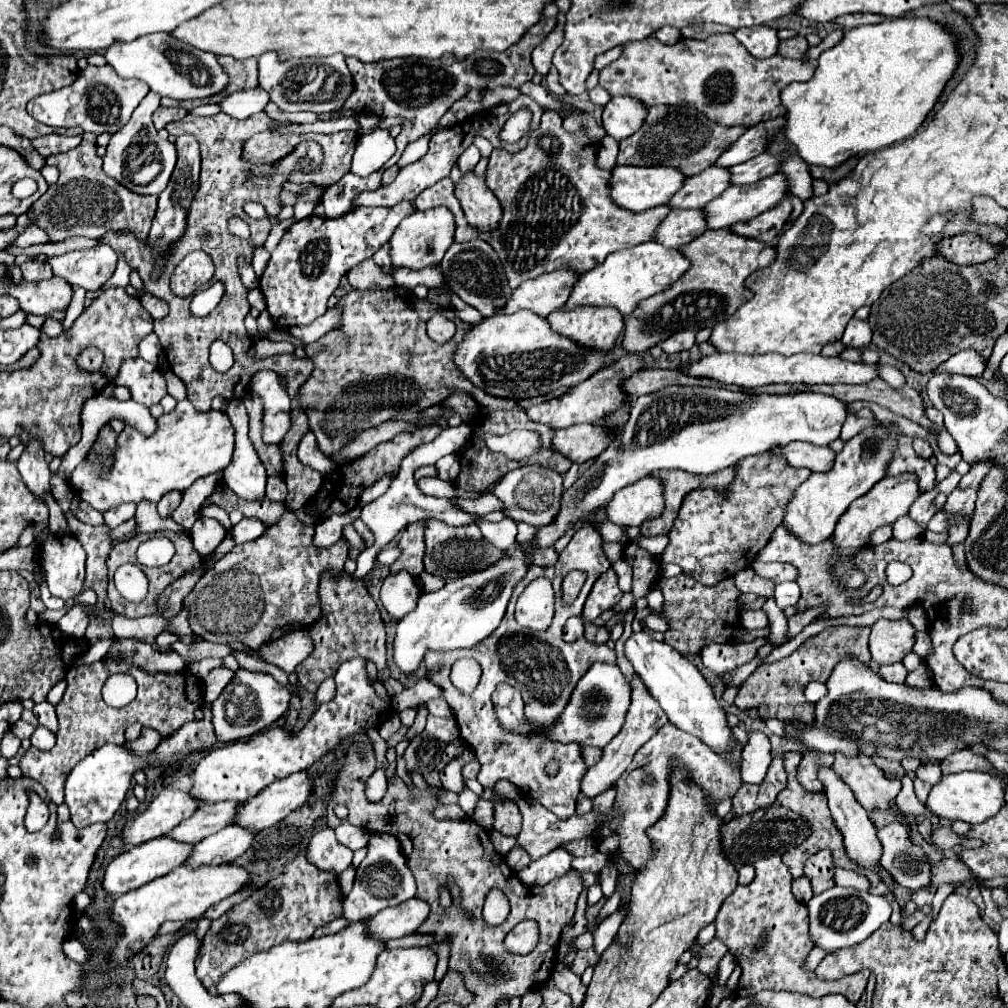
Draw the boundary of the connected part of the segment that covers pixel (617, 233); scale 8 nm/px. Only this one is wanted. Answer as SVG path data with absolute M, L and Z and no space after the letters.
M550 117L550 119L542 119L540 129L530 133L530 141L524 151L512 155L512 153L506 153L504 149L494 149L486 169L486 185L500 199L504 217L498 229L490 235L478 233L468 225L460 203L454 195L455 185L450 177L438 181L430 189L424 189L414 203L418 209L430 209L438 205L446 205L448 209L452 209L452 213L456 215L456 235L454 235L456 243L472 241L472 239L488 241L506 267L510 287L518 287L528 279L534 279L542 273L550 273L564 265L570 265L580 273L586 273L596 265L600 265L606 259L606 255L610 255L612 251L634 247L652 239L662 219L672 211L670 205L660 205L654 209L646 209L646 213L630 213L628 209L614 205L610 197L610 173L596 165L598 143L600 141L596 137L590 137L586 131L576 131L576 133L564 131L562 117L558 119Z

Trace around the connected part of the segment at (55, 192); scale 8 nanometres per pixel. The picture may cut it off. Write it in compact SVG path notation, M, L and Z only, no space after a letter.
M82 141L78 147L58 153L54 157L46 157L46 165L54 165L60 171L60 177L48 191L30 207L30 217L34 217L34 225L46 231L52 243L64 241L74 235L100 239L106 231L128 229L136 235L138 241L146 243L148 231L156 213L154 195L136 195L122 187L112 177L104 175L102 159L96 155L96 145Z

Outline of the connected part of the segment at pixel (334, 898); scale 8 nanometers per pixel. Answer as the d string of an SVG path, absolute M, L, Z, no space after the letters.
M300 853L278 877L264 883L250 899L232 907L226 915L212 921L196 961L196 975L210 991L218 985L218 979L226 975L234 965L246 957L268 951L284 941L306 941L312 933L342 915L342 893L334 873L316 869L306 861L306 853Z

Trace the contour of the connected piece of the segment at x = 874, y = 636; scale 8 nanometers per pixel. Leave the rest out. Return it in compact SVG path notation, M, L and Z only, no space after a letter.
M908 619L876 621L870 633L872 661L878 665L890 665L890 663L902 661L912 651L914 633L916 631Z

